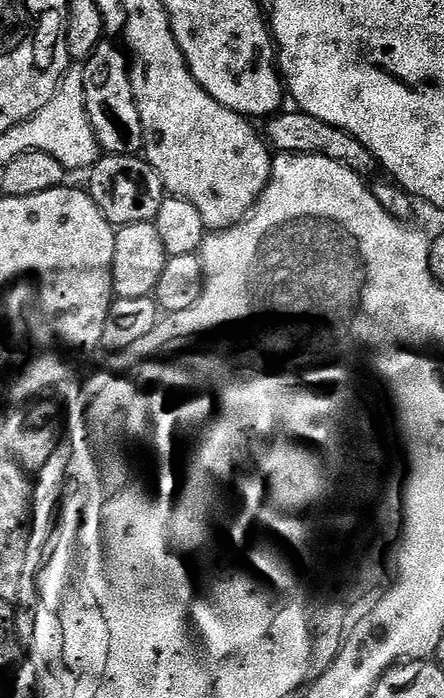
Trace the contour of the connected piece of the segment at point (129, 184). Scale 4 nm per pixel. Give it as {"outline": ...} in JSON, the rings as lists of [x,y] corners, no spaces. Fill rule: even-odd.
{"outline":[[[101,155],[87,173],[86,191],[92,201],[102,210],[102,214],[114,226],[155,221],[162,202],[166,199],[166,189],[162,178],[149,166],[143,155],[113,156]]]}

